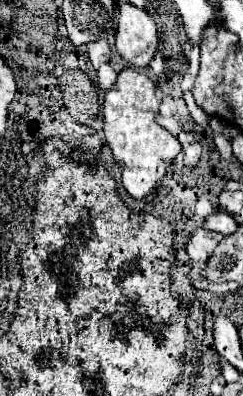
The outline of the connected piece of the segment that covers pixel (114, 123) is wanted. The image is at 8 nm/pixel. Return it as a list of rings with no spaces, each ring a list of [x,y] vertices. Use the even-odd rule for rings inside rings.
[[[123,69],[103,99],[105,139],[113,151],[113,159],[121,167],[123,185],[135,199],[145,197],[165,177],[173,159],[181,151],[181,143],[169,131],[165,133],[161,129],[159,133],[157,129],[155,117],[159,111],[159,99],[155,91],[157,87],[147,75],[135,69]]]

